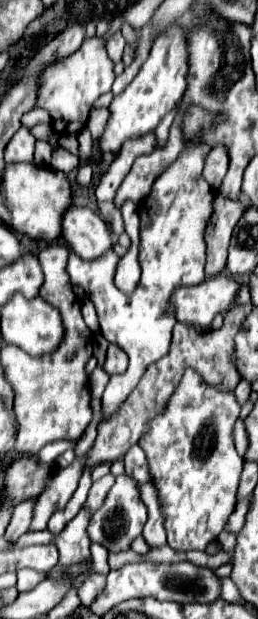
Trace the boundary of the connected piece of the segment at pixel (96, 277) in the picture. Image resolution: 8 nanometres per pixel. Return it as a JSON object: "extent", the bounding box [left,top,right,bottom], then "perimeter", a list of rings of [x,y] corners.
{"extent":[70,107,218,421],"perimeter":[[[190,107],[190,115],[186,115],[186,135],[190,135],[190,147],[182,151],[182,155],[166,169],[166,173],[162,173],[162,177],[156,179],[148,199],[138,205],[138,261],[142,267],[142,277],[134,293],[126,295],[114,285],[119,256],[113,250],[96,261],[84,261],[76,253],[70,253],[70,279],[74,285],[82,287],[86,295],[94,301],[104,339],[110,343],[118,343],[130,357],[128,369],[120,375],[112,375],[102,395],[102,421],[118,413],[120,405],[126,401],[126,397],[134,391],[134,387],[146,373],[148,365],[156,363],[168,353],[174,323],[166,323],[166,319],[158,319],[158,315],[162,315],[162,307],[166,307],[170,291],[174,291],[174,287],[180,287],[182,283],[198,285],[204,281],[204,229],[214,213],[214,189],[202,179],[202,163],[210,147],[198,147],[198,143],[194,143],[194,135],[198,133],[198,127],[206,127],[206,123],[216,121],[218,119],[210,119],[206,111],[200,111],[200,107]]]}

